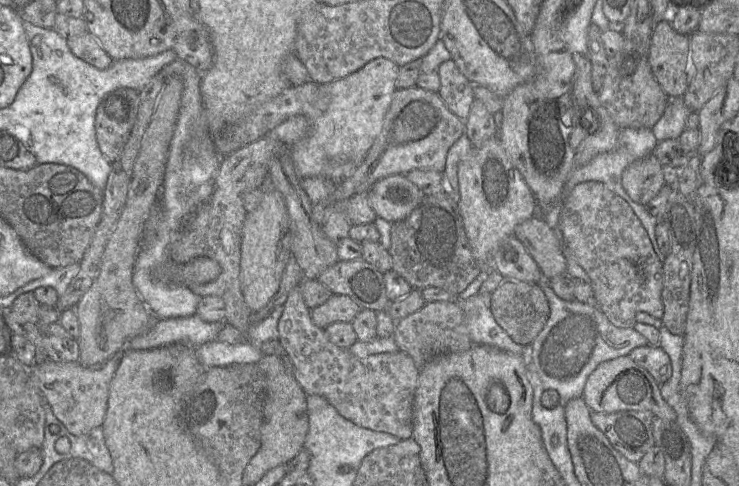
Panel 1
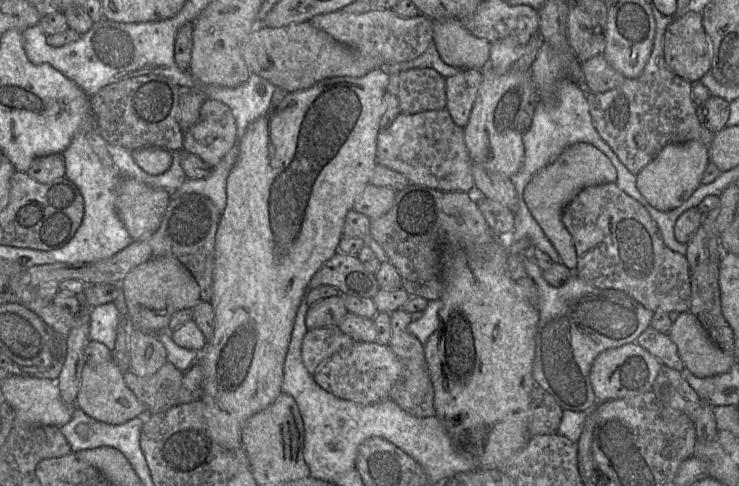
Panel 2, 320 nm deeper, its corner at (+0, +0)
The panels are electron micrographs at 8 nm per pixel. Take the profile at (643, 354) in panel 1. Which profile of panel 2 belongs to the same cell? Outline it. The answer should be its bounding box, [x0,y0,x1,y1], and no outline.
[635,327,684,372]

